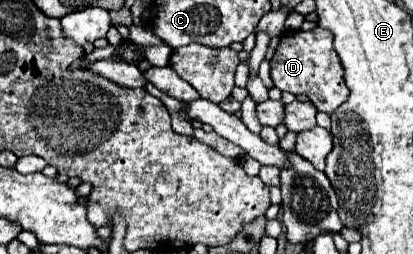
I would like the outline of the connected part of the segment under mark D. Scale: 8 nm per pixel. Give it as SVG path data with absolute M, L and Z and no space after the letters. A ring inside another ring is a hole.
M316 27L312 31L288 31L280 37L280 45L270 59L270 75L274 85L280 91L290 91L294 95L306 95L318 111L332 113L338 109L350 95L344 83L342 63L332 47L332 35L328 31Z

